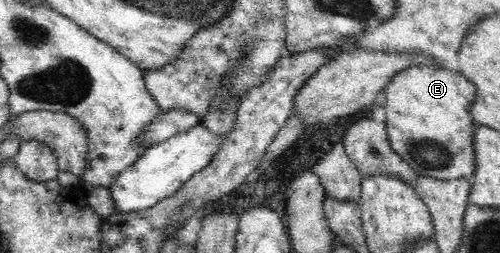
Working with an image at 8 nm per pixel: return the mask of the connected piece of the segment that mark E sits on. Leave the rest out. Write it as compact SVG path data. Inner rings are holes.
M412 65L398 71L383 90L387 135L398 156L418 174L442 180L473 178L475 171L474 129L469 108L475 101L475 86L458 69L446 65Z

